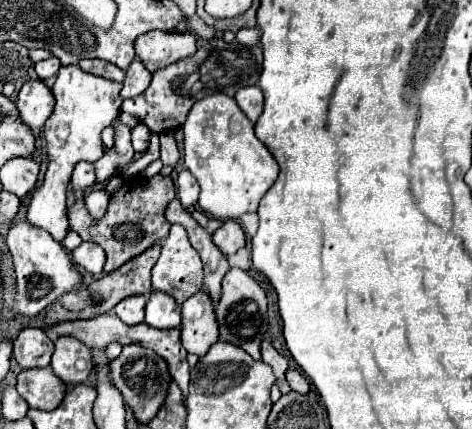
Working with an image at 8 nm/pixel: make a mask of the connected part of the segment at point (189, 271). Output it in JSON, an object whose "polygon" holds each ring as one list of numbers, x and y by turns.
{"polygon":[[173,224,169,236,161,242,161,256,153,266,153,288,173,296,179,304,183,304,189,296,203,288,203,264,195,248,189,244,189,236,183,226]]}

